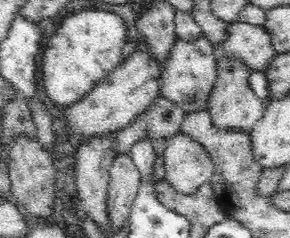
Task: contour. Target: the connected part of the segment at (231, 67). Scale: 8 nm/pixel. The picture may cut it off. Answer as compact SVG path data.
M223 54L217 57L216 68L215 83L206 105L212 124L219 129L240 131L250 135L254 125L263 117L266 104L258 99L257 94L248 84L249 77L251 77L251 66L245 65L239 58Z

